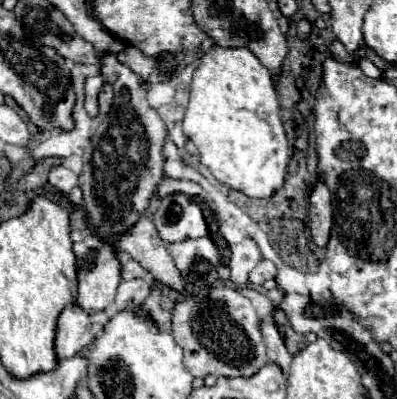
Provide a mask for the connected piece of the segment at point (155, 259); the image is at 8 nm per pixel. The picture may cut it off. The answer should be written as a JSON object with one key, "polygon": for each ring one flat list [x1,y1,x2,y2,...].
{"polygon":[[142,217,126,235,116,239,118,249,126,251,134,261,138,261,156,283,168,285,178,293,186,293,186,281,174,267,166,243,156,233,150,219]]}

